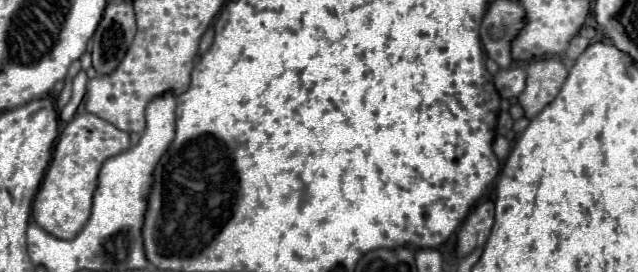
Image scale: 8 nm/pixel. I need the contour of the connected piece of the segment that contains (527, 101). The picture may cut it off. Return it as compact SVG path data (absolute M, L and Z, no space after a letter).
M539 59L527 65L525 91L517 97L527 119L533 119L553 101L567 77L567 67L559 59Z

